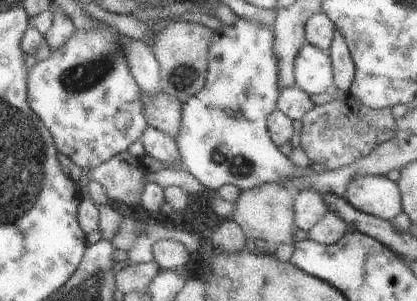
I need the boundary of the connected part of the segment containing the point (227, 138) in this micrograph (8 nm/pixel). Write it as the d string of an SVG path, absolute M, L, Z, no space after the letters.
M239 17L234 25L221 26L220 30L214 31L211 44L208 48L208 67L206 70L206 83L204 87L195 94L192 94L181 105L180 129L176 136L177 148L180 154L180 160L189 171L203 186L218 190L223 184L234 184L241 191L252 189L263 183L285 183L288 179L297 179L302 175L300 168L294 165L289 157L279 151L279 147L270 139L266 118L276 109L276 100L280 91L278 87L278 68L277 59L274 53L274 42L272 41L272 26L261 25L257 22L249 22Z

